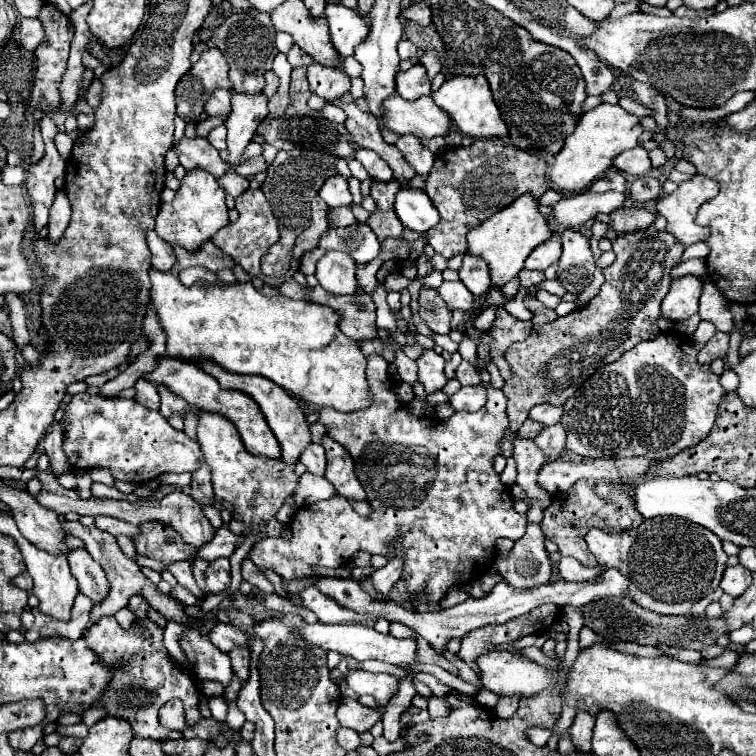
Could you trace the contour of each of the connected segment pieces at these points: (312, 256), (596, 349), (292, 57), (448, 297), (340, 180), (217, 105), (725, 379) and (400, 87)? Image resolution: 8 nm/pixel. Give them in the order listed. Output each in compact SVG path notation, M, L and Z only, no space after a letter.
M313 249L313 251L305 253L303 259L301 259L299 271L301 271L303 275L313 275L313 273L315 273L315 265L317 265L317 261L319 261L323 255L325 255L325 249Z
M647 227L635 233L611 239L615 263L603 275L605 283L597 297L583 309L575 309L551 323L535 325L527 341L513 343L505 357L513 367L513 377L505 381L503 393L507 401L509 429L513 433L527 421L531 407L539 403L565 405L565 401L593 375L601 365L617 361L627 349L659 333L657 319L661 301L671 285L671 269L681 263L685 247L667 231Z
M296 44L293 45L286 56L292 67L309 66L312 63L312 57Z
M443 281L443 285L437 291L443 297L443 301L449 305L449 309L463 309L463 311L473 309L475 297L469 293L469 289L465 289L461 281L453 281L453 283Z
M337 175L325 181L325 185L319 191L319 197L329 205L329 207L343 207L351 205L351 193L349 193L349 183L345 177Z
M217 89L213 93L213 97L209 99L209 103L205 105L205 113L211 117L227 117L231 113L231 91L227 89Z
M725 369L725 373L721 375L721 385L725 391L735 391L739 385L739 377L731 369Z
M415 65L407 71L399 71L397 75L397 93L403 99L415 101L423 95L431 95L431 81L425 73L423 65Z

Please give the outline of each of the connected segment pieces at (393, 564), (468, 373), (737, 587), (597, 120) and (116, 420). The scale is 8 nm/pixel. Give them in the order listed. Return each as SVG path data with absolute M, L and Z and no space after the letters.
M389 561L385 567L377 569L369 577L369 581L373 589L381 595L381 599L389 599L389 591L399 581L399 577L401 577L401 561Z
M463 361L463 363L459 365L459 369L457 369L457 379L459 379L461 385L479 385L479 383L481 383L479 371L477 371L471 363L467 363L467 361Z
M743 565L727 567L721 579L721 589L731 597L739 597L749 587L749 581L751 581L751 571L745 569Z
M601 103L589 113L583 113L579 117L575 131L569 137L565 137L563 149L555 155L555 161L551 167L551 187L565 195L573 195L587 189L593 181L605 175L605 171L611 167L613 159L619 153L637 145L637 139L641 133L643 133L643 127L639 123L639 117L627 113L621 105Z
M79 393L73 395L63 423L63 451L75 471L105 467L119 481L145 483L163 473L195 473L203 459L197 441L175 431L159 411L139 405L135 399Z

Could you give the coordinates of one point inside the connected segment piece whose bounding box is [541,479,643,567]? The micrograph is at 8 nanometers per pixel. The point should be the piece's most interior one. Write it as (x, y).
(571, 514)

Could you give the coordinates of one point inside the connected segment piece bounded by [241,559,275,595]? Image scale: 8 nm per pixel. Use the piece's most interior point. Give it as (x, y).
(250, 573)

